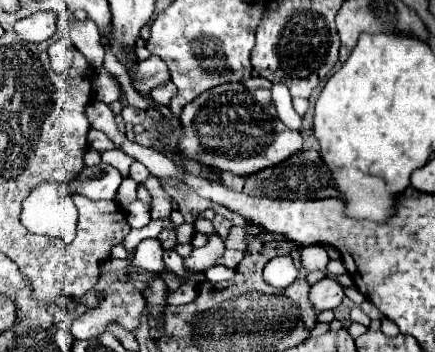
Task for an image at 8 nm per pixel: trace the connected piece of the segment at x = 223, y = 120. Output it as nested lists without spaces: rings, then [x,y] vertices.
[[[225,83],[205,91],[181,115],[179,153],[241,177],[279,165],[283,159],[301,151],[301,143],[299,131],[287,129],[277,117],[269,89],[247,89],[243,83]]]

